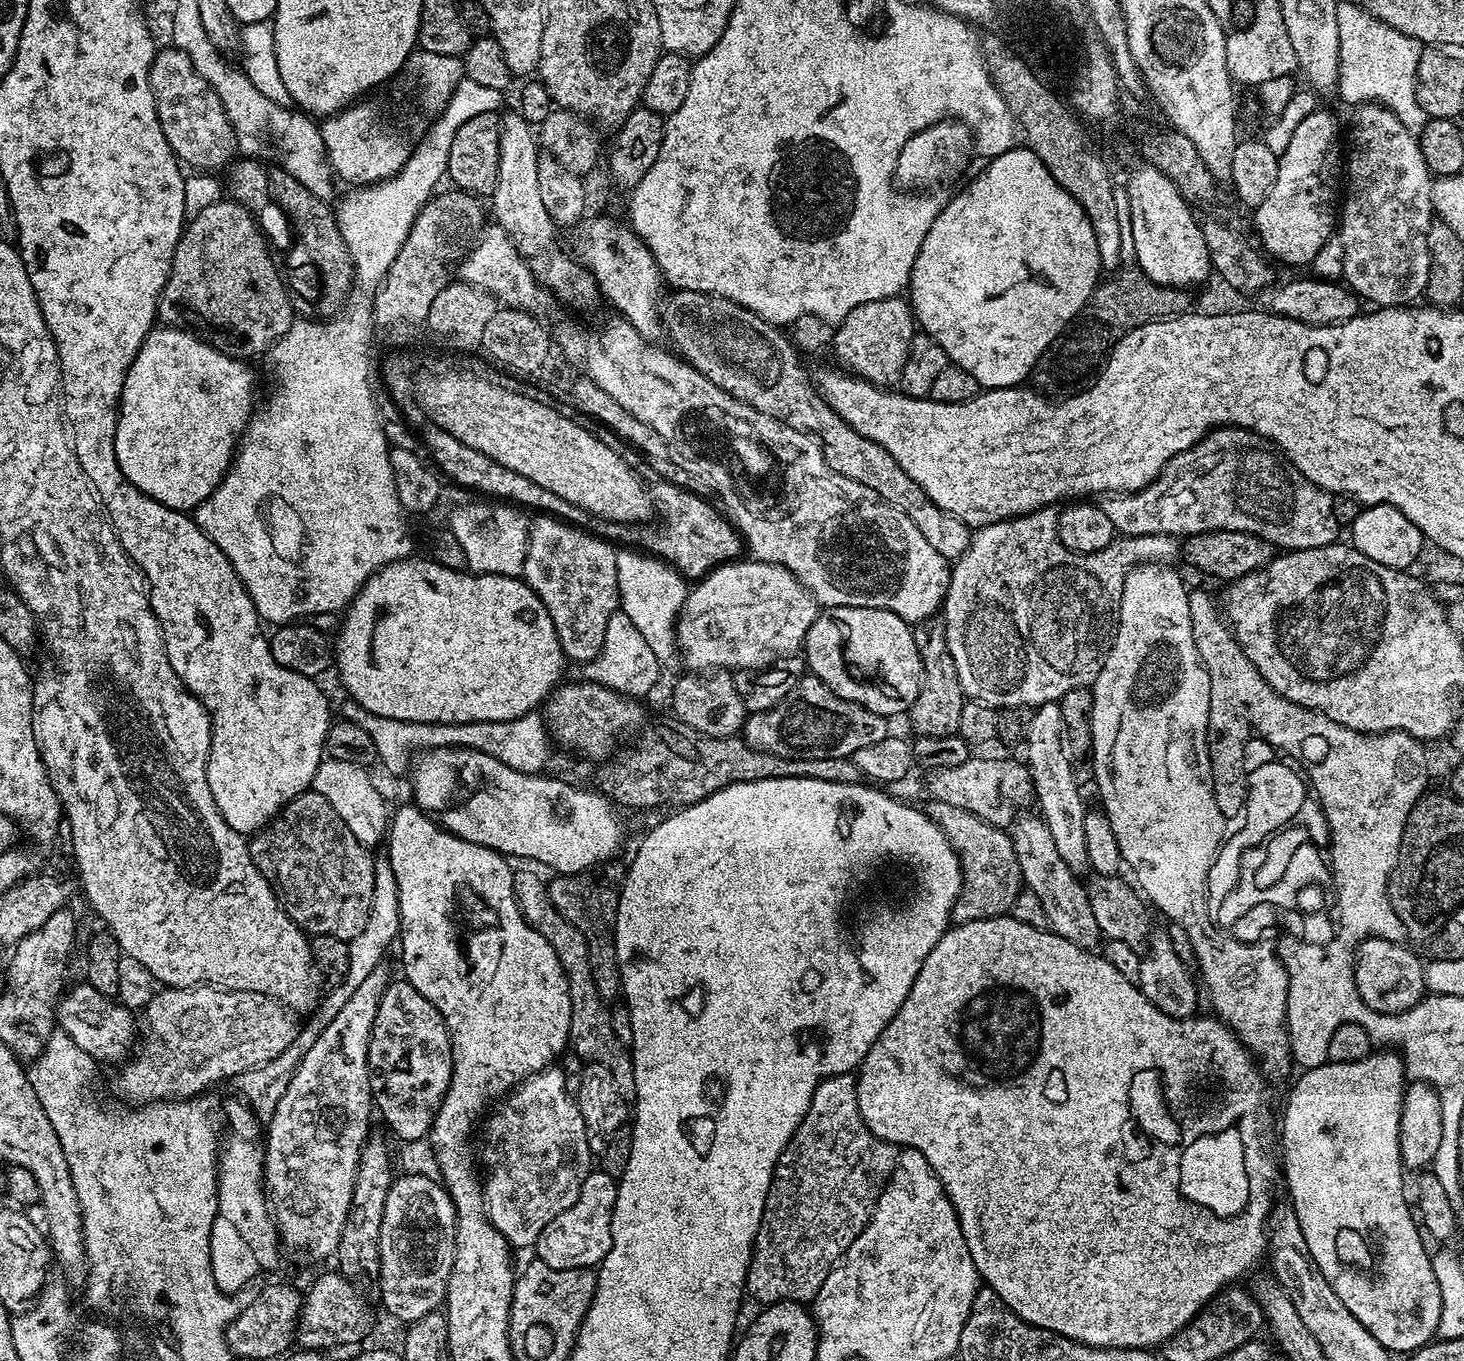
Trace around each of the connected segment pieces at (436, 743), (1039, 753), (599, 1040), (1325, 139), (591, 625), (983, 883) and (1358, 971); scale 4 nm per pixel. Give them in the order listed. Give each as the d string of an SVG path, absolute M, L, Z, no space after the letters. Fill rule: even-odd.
M345 699L339 715L345 720L354 722L370 734L374 741L379 763L392 776L400 776L409 771L417 755L434 748L477 748L480 752L506 762L519 772L540 774L548 764L548 744L550 733L547 723L539 711L527 712L506 722L486 722L485 724L427 724L426 722L402 722L398 718L382 718L382 714L370 714L354 699Z
M1059 703L1041 704L1030 715L1029 732L1026 737L1028 744L1028 757L1026 763L1028 770L1032 774L1032 790L1035 803L1040 803L1039 815L1046 822L1050 830L1050 835L1054 837L1054 846L1058 849L1058 854L1062 854L1062 862L1070 866L1070 870L1077 874L1084 874L1089 871L1088 859L1086 858L1086 814L1089 809L1084 805L1084 800L1080 797L1081 785L1074 782L1074 774L1070 770L1068 755L1064 749L1064 727L1062 726L1062 710Z
M517 871L512 881L516 905L520 907L524 921L534 930L538 930L538 934L542 934L542 938L546 938L550 946L554 946L554 954L558 954L558 962L562 962L562 970L568 979L570 990L568 1042L571 1051L576 1051L584 1064L606 1066L606 1070L610 1070L610 1078L614 1078L614 1086L618 1094L622 1094L626 1102L635 1101L632 1053L622 1042L618 1042L618 1034L614 1034L609 1005L600 999L598 990L594 990L594 978L590 974L588 961L588 939L574 925L566 922L566 918L562 918L558 910L554 910L554 902L550 902L545 877L540 877L536 872Z
M1324 110L1309 114L1296 127L1294 138L1290 138L1290 146L1286 146L1279 157L1278 178L1274 178L1270 194L1266 194L1266 202L1254 209L1256 232L1264 243L1263 251L1273 261L1308 266L1315 255L1333 239L1338 224L1342 140L1340 144L1340 124L1335 114Z
M540 514L528 526L528 549L522 578L542 598L542 606L550 614L554 622L554 630L558 634L558 642L562 646L565 657L569 661L577 660L580 666L586 665L602 650L602 638L606 638L606 625L620 608L620 587L618 586L617 549L609 541L599 540L582 528L573 524L565 524L555 516Z
M925 799L922 811L946 834L950 846L958 854L960 867L964 869L964 884L952 907L952 924L965 924L979 920L992 920L996 916L1011 913L1014 898L1022 891L1024 879L1014 854L1012 837L1003 828L995 828L990 822L962 810L962 806L950 806L950 802Z
M1377 936L1360 941L1356 949L1354 978L1362 1002L1366 1002L1366 1006L1370 1006L1372 1012L1382 1014L1405 1012L1426 995L1424 964L1421 957L1403 943L1383 940Z

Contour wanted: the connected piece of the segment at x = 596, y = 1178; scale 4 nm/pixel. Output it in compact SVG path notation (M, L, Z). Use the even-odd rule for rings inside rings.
M589 1172L574 1206L570 1206L570 1210L562 1210L562 1214L558 1214L558 1218L554 1218L554 1222L550 1222L550 1226L546 1226L536 1240L534 1252L542 1263L558 1270L574 1270L595 1269L604 1261L612 1245L612 1215L617 1183L617 1177L605 1172Z

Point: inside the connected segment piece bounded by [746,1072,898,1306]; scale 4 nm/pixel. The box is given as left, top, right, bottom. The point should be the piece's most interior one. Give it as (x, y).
(827, 1181)

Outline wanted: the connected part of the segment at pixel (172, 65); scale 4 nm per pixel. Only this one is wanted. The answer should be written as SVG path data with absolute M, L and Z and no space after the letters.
M175 46L161 47L150 66L150 90L154 94L158 122L170 150L181 165L197 173L219 173L237 159L238 145L220 95L194 70L194 62Z

